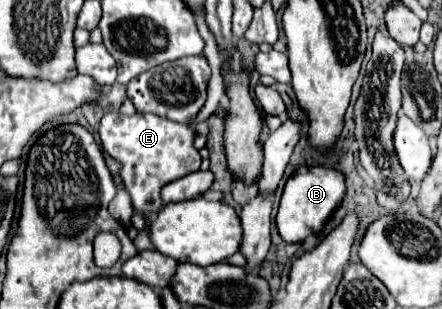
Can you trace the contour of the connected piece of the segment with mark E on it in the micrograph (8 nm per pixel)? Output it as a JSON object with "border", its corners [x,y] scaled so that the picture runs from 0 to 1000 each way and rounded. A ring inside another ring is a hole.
{"border":[[[251,362],[229,382],[224,447],[233,479],[274,531],[274,583],[301,647],[305,686],[360,686],[369,673],[364,608],[387,583],[446,557],[455,537],[450,485],[441,479],[441,421],[423,401],[400,401],[355,369],[305,362],[301,375],[274,375]]]}

